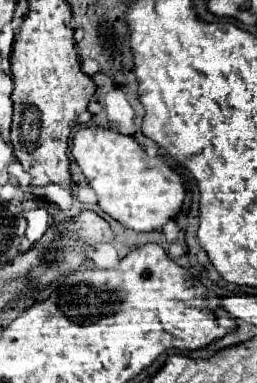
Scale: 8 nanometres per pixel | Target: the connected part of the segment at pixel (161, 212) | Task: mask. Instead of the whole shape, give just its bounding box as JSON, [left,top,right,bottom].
[72,128,186,232]

